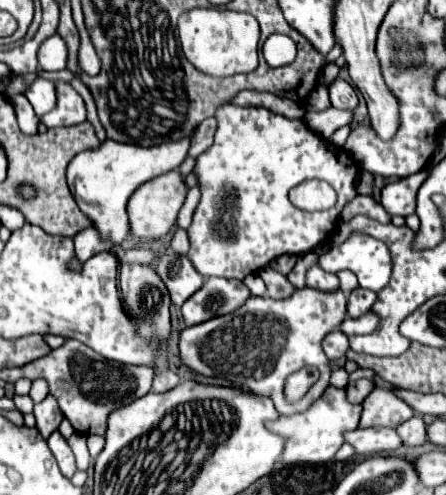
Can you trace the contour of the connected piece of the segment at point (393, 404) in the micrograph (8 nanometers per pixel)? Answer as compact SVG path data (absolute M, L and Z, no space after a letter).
M375 387L361 405L363 413L359 427L397 427L415 415L405 401L379 387Z

